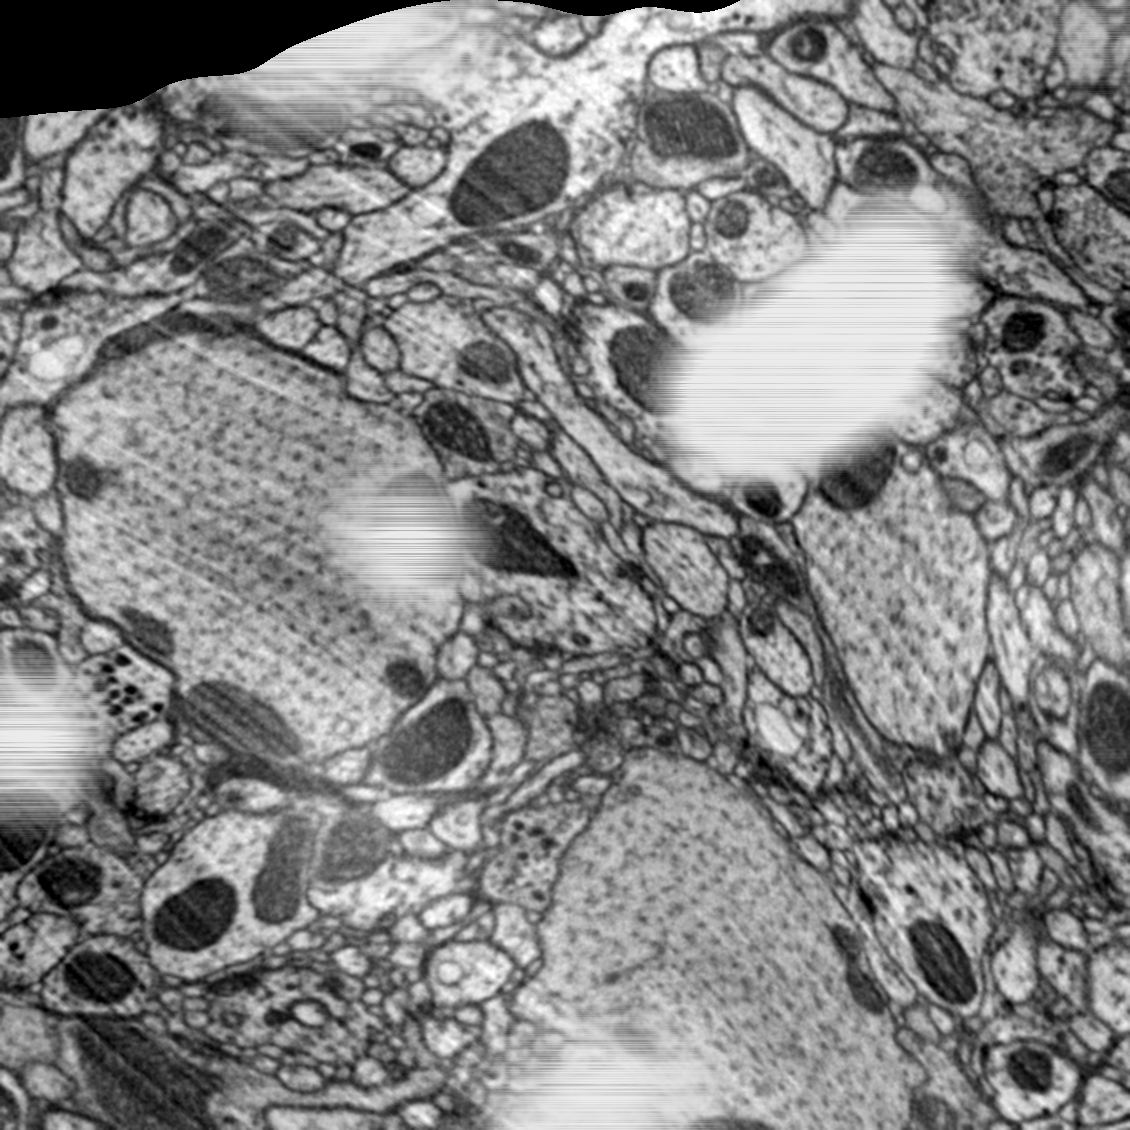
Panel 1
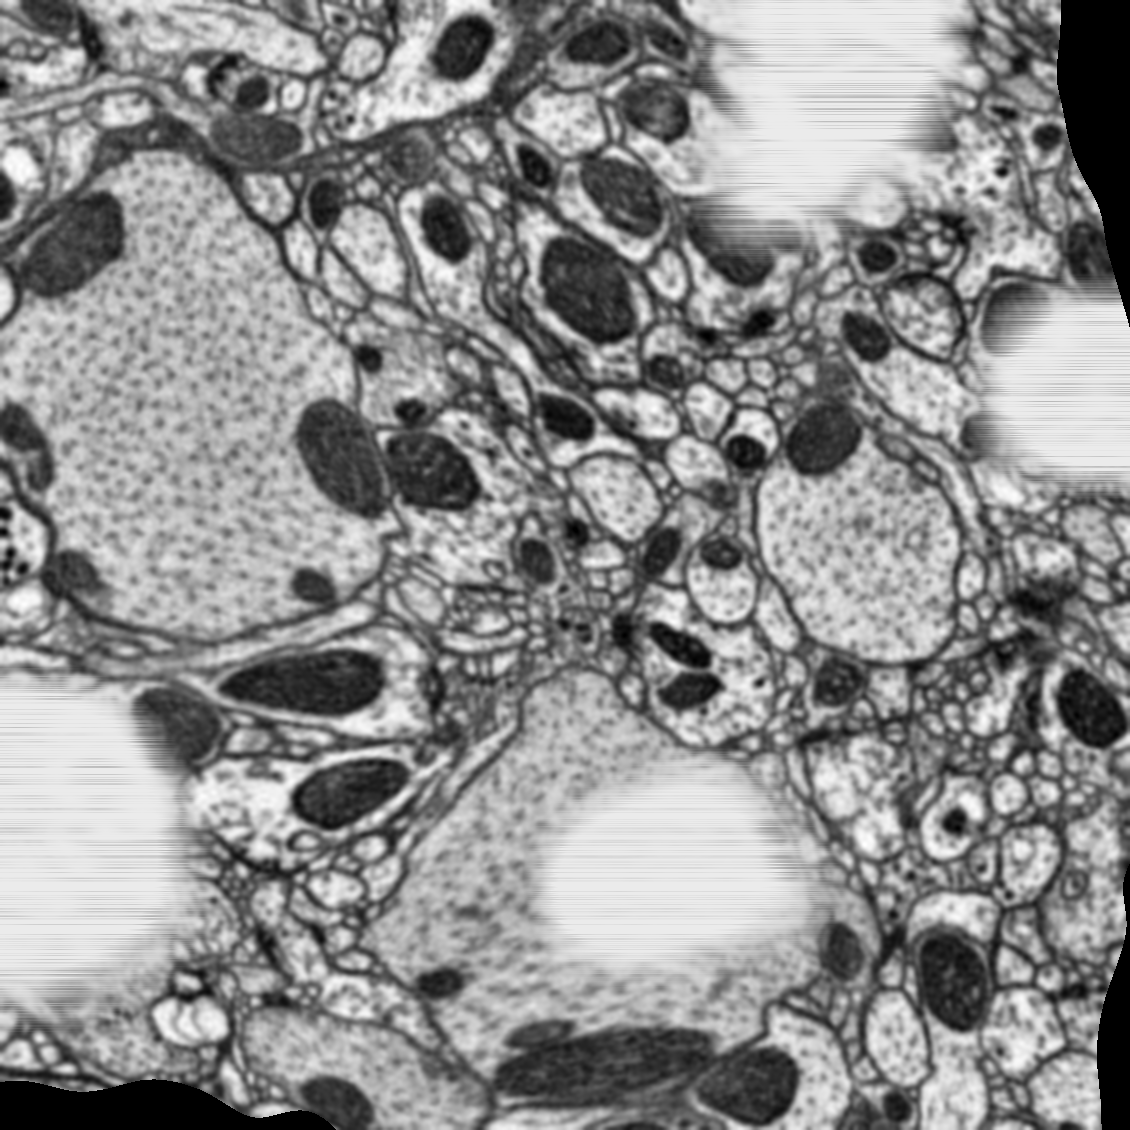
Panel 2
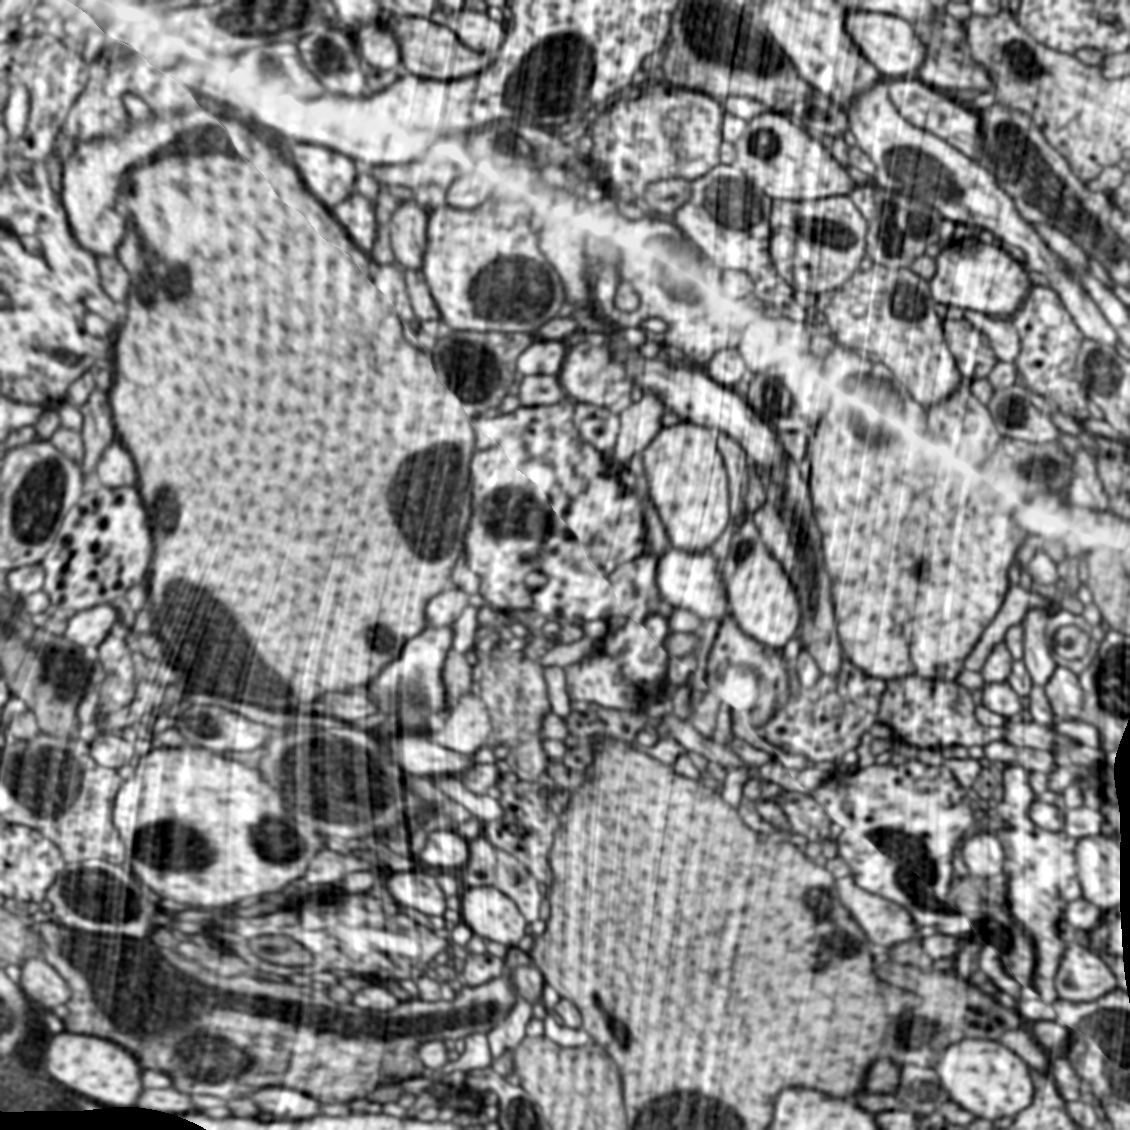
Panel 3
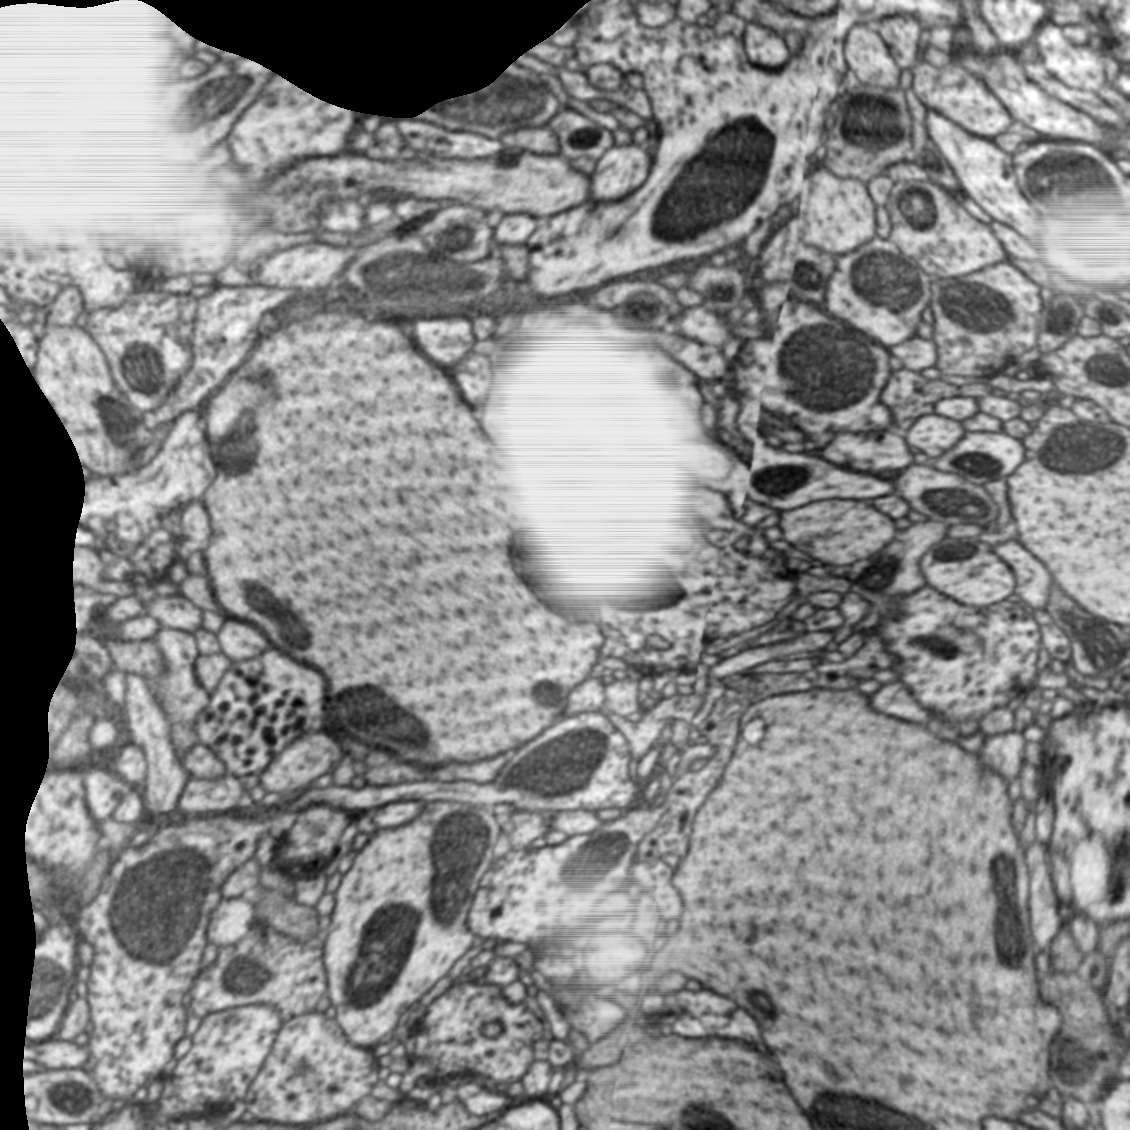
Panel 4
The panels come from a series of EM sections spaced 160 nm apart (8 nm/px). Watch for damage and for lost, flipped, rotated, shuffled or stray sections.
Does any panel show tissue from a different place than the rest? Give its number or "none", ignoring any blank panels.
none

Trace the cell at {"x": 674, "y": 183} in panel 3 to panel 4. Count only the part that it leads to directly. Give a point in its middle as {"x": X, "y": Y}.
{"x": 806, "y": 272}

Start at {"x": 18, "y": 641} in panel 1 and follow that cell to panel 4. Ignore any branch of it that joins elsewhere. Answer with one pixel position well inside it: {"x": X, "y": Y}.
{"x": 183, "y": 698}

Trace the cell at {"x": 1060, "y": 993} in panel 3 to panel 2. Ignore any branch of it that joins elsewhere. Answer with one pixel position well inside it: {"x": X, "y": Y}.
{"x": 1009, "y": 968}

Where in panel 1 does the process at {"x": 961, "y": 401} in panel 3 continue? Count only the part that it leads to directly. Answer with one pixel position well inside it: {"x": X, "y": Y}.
{"x": 967, "y": 451}

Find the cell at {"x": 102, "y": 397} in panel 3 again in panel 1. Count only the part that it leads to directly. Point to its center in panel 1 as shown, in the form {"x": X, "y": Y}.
{"x": 73, "y": 618}

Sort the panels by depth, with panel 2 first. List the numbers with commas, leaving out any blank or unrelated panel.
2, 4, 1, 3

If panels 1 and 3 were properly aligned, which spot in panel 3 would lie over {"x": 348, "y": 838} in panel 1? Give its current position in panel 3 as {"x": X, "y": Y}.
{"x": 336, "y": 772}

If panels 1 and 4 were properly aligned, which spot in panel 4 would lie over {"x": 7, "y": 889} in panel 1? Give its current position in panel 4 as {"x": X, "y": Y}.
{"x": 176, "y": 995}

